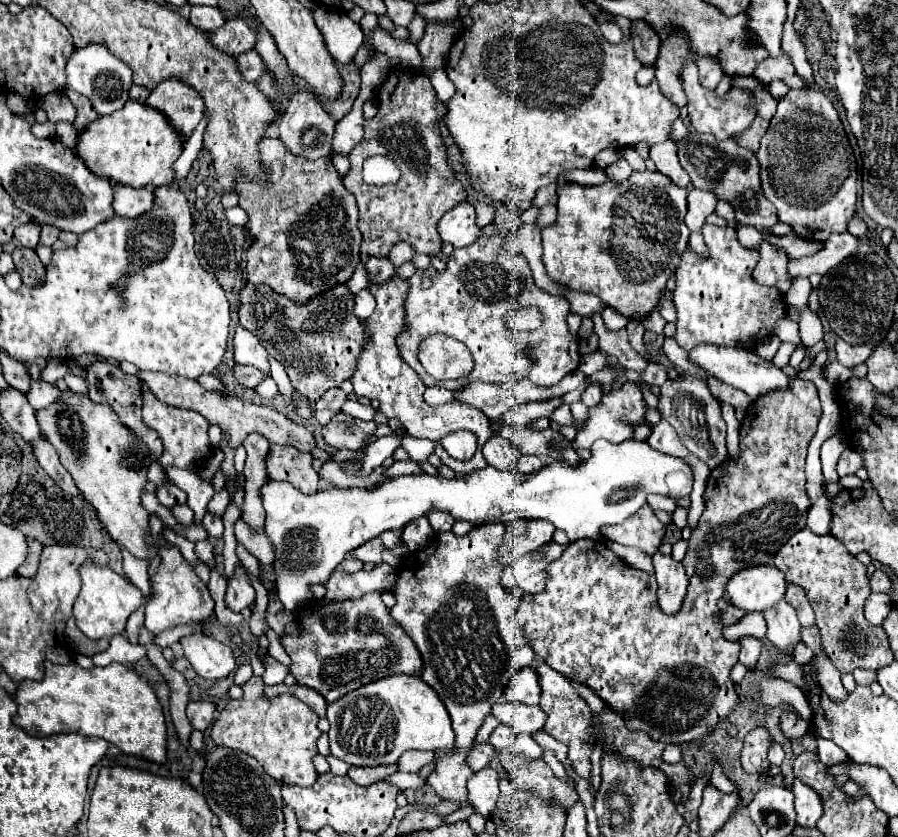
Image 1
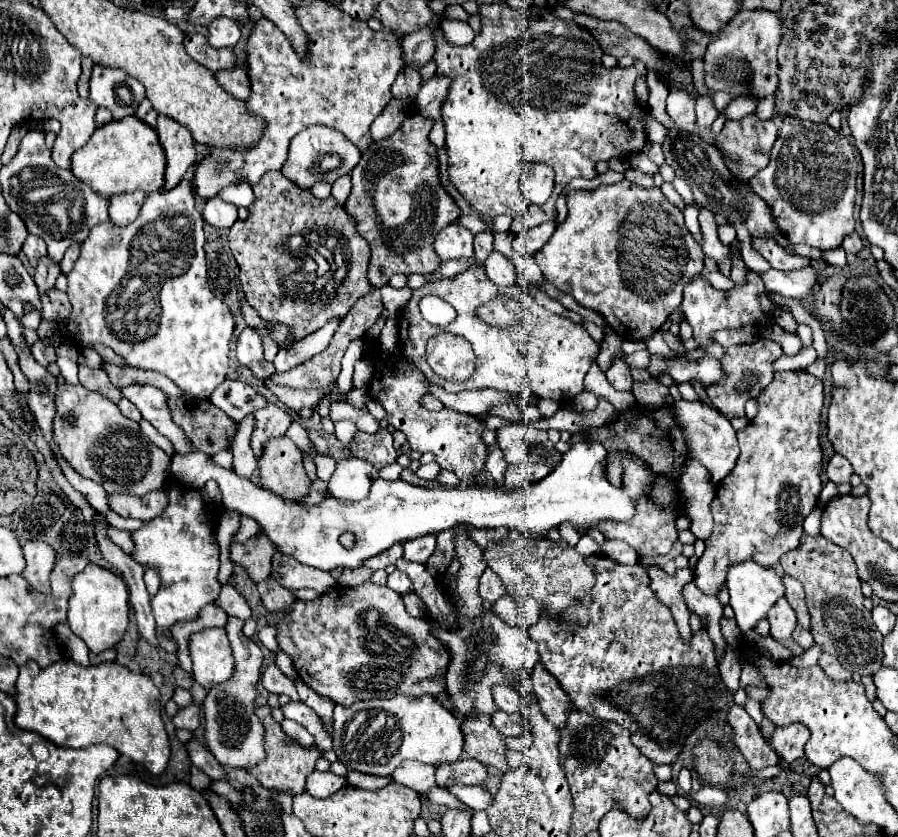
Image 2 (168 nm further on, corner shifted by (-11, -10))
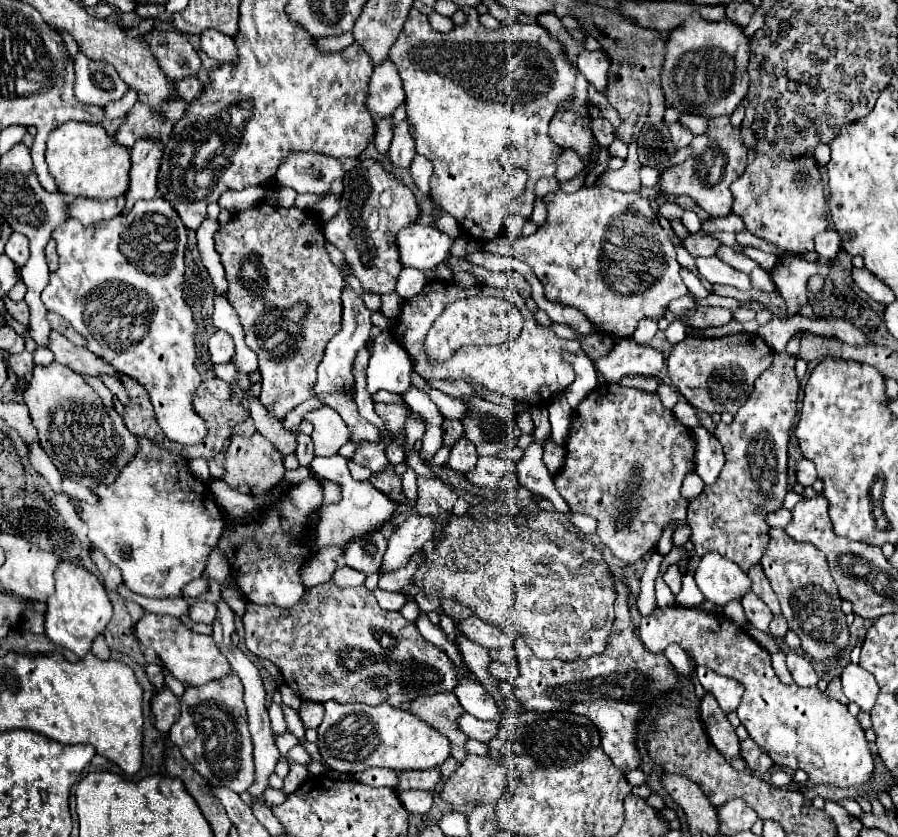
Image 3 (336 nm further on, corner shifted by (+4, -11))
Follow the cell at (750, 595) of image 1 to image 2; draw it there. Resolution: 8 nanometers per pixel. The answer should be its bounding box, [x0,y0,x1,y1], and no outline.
[726,560,784,634]

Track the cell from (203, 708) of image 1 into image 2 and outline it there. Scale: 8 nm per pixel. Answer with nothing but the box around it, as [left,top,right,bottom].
[172,704,202,732]

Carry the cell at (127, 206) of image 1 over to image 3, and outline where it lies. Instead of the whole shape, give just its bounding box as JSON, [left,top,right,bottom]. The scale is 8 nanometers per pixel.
[69,197,125,225]

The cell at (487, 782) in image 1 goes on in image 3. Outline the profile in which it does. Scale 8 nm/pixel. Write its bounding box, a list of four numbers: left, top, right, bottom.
[399,791,433,813]

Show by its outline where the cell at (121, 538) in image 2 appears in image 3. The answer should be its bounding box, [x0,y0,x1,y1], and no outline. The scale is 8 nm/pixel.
[29,443,63,493]

